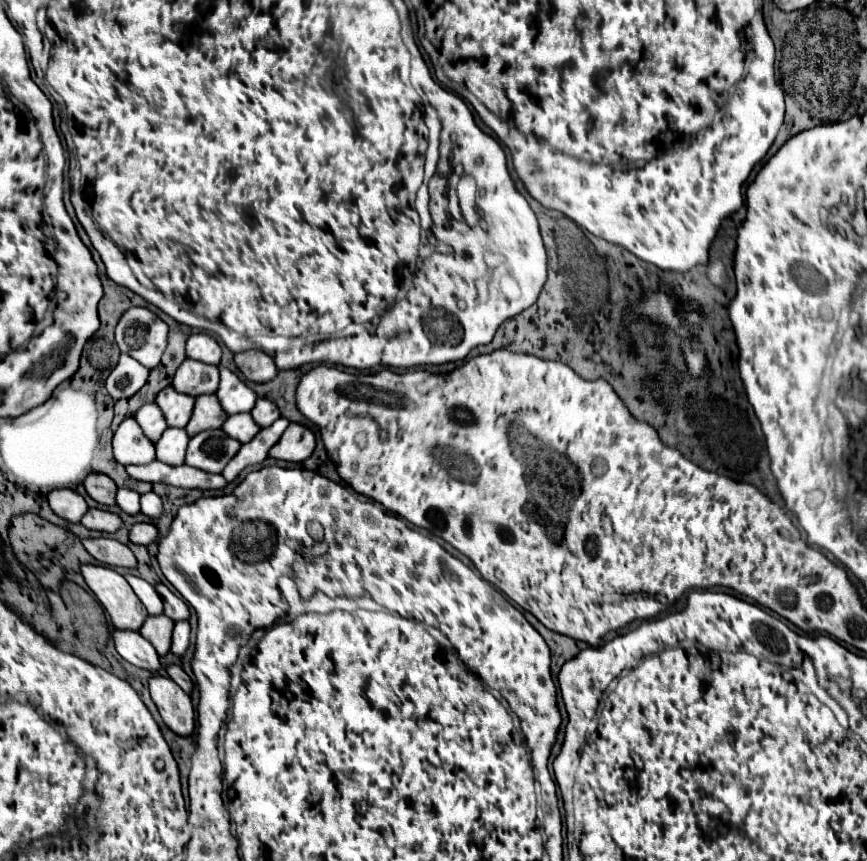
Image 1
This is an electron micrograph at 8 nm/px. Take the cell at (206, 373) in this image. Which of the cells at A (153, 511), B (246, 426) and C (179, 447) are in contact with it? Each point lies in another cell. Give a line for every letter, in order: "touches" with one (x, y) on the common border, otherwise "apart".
A: apart
B: apart
C: apart

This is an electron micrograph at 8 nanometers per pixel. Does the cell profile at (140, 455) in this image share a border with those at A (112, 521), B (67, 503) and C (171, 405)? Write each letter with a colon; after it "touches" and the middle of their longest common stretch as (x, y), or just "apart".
A: apart
B: apart
C: apart

